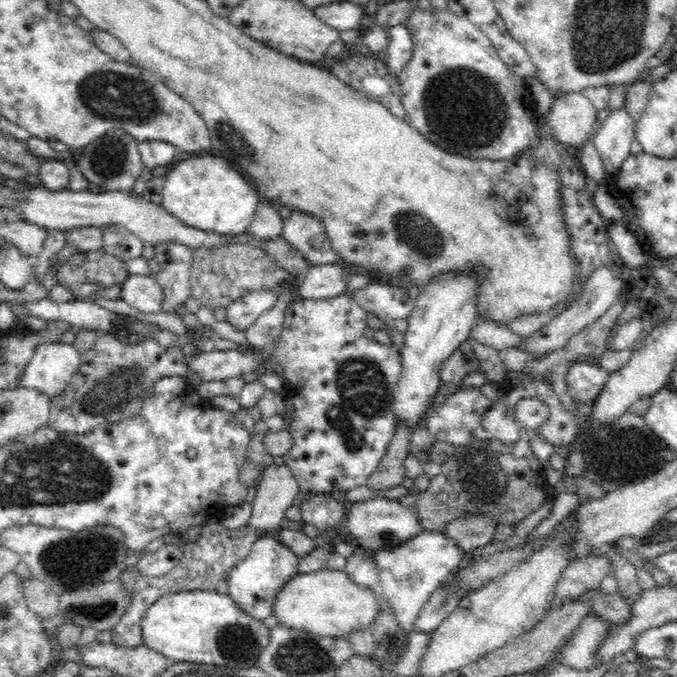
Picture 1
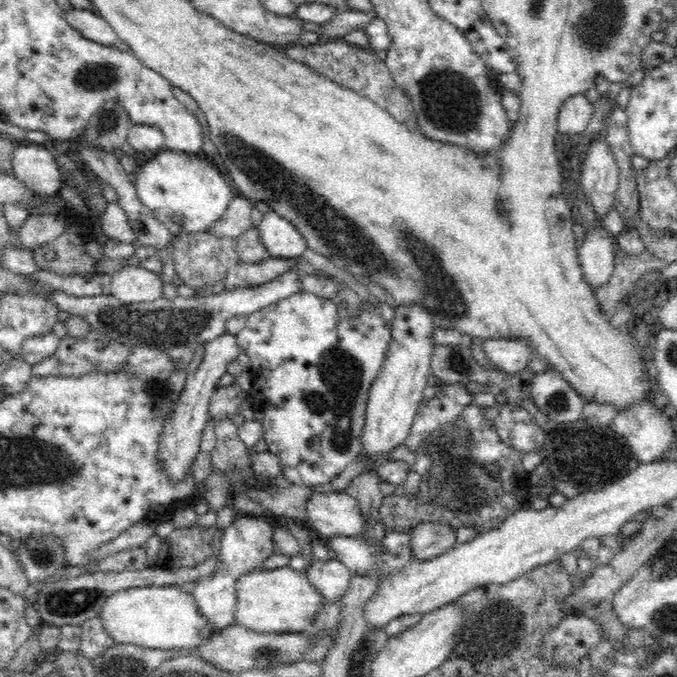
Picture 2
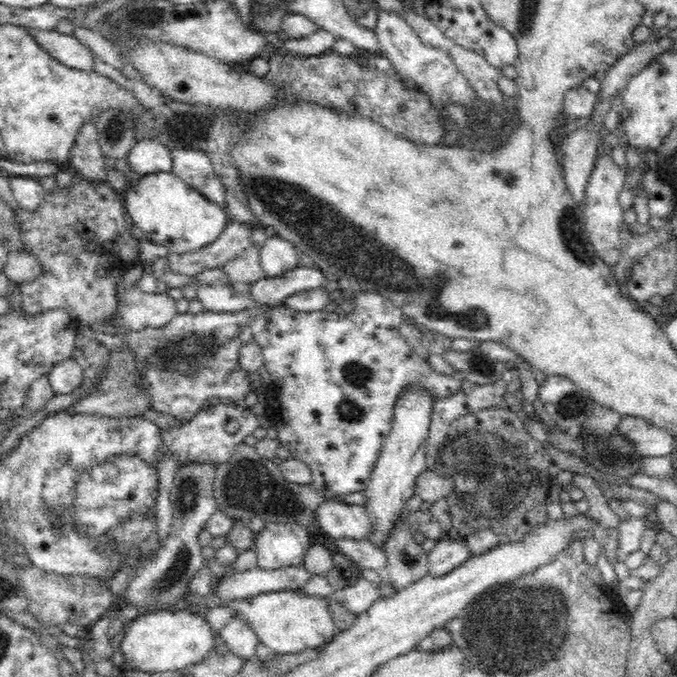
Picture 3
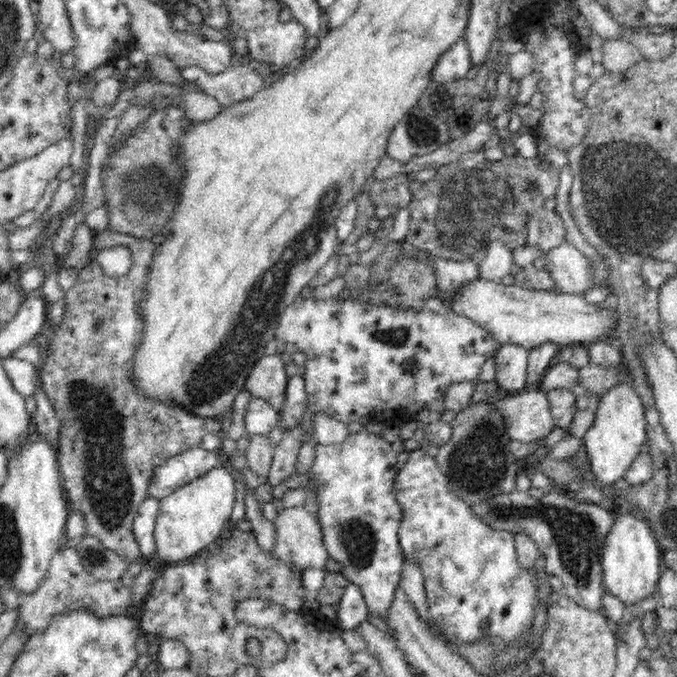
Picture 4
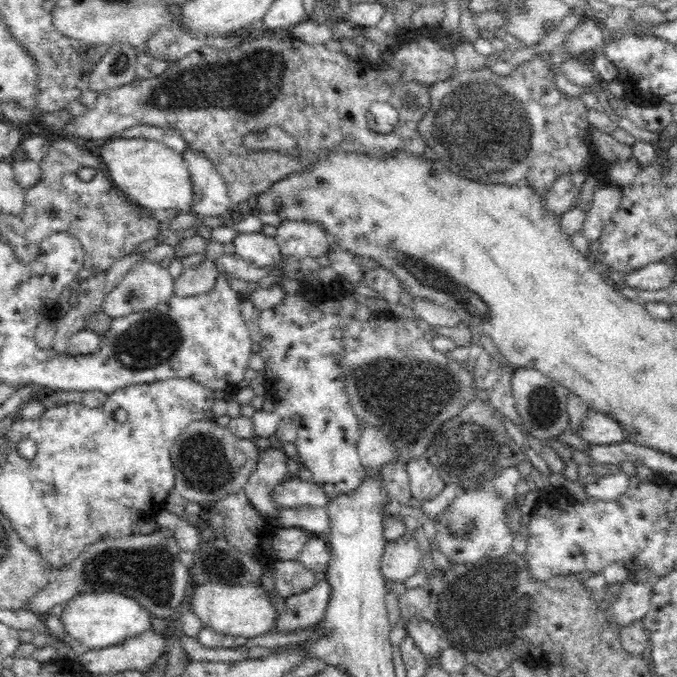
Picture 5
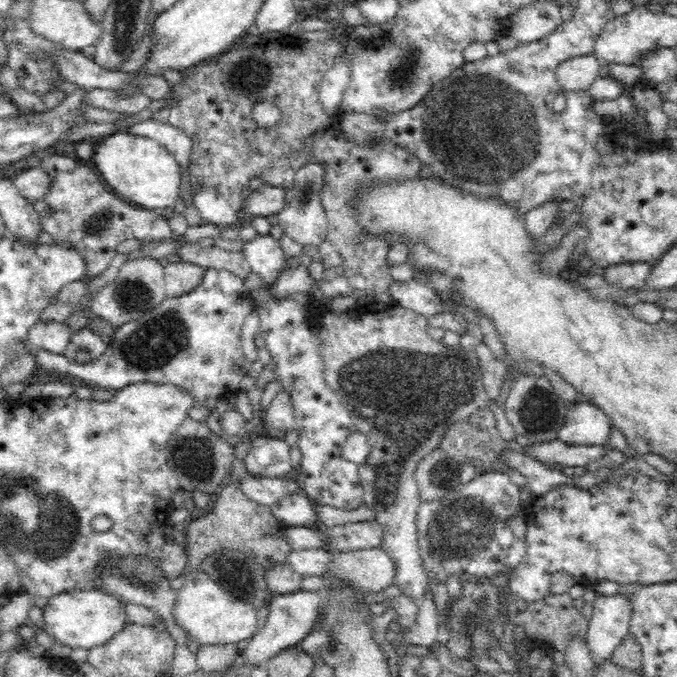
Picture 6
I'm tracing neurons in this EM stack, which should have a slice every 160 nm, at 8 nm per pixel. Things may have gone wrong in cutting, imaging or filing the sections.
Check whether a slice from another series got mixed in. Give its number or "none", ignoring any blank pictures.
none

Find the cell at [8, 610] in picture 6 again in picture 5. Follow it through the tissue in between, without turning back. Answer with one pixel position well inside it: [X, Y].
[148, 567]

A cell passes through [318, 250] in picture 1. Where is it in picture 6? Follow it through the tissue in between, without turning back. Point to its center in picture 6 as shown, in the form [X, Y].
[265, 255]

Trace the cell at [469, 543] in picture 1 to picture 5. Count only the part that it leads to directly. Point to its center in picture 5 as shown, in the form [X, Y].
[403, 559]

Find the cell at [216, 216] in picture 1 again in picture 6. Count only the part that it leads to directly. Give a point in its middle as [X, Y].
[143, 172]

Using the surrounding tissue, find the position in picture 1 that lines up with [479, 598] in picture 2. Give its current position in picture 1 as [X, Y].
[503, 599]

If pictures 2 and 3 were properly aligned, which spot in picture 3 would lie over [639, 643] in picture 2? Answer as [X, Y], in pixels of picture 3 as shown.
[676, 632]

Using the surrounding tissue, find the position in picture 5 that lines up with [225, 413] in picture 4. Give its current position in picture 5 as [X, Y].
[262, 210]

